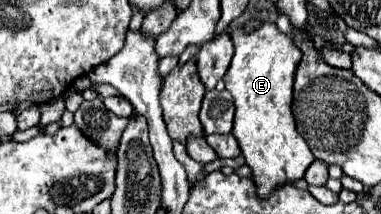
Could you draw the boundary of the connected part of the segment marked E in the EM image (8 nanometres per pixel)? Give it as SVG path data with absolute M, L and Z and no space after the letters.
M260 22L252 32L238 26L230 36L236 52L224 74L224 82L236 106L232 134L238 138L242 156L252 168L258 194L266 198L266 194L276 186L302 178L314 162L314 156L306 146L306 140L298 134L292 116L292 86L298 62L302 60L302 50L298 50L294 40L282 34L274 22Z

